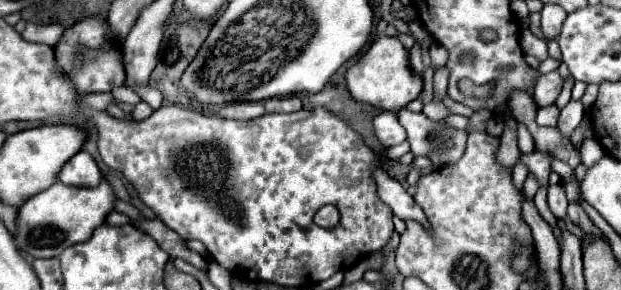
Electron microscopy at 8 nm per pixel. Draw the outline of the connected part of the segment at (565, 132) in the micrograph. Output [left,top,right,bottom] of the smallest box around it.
[558,100,584,138]

